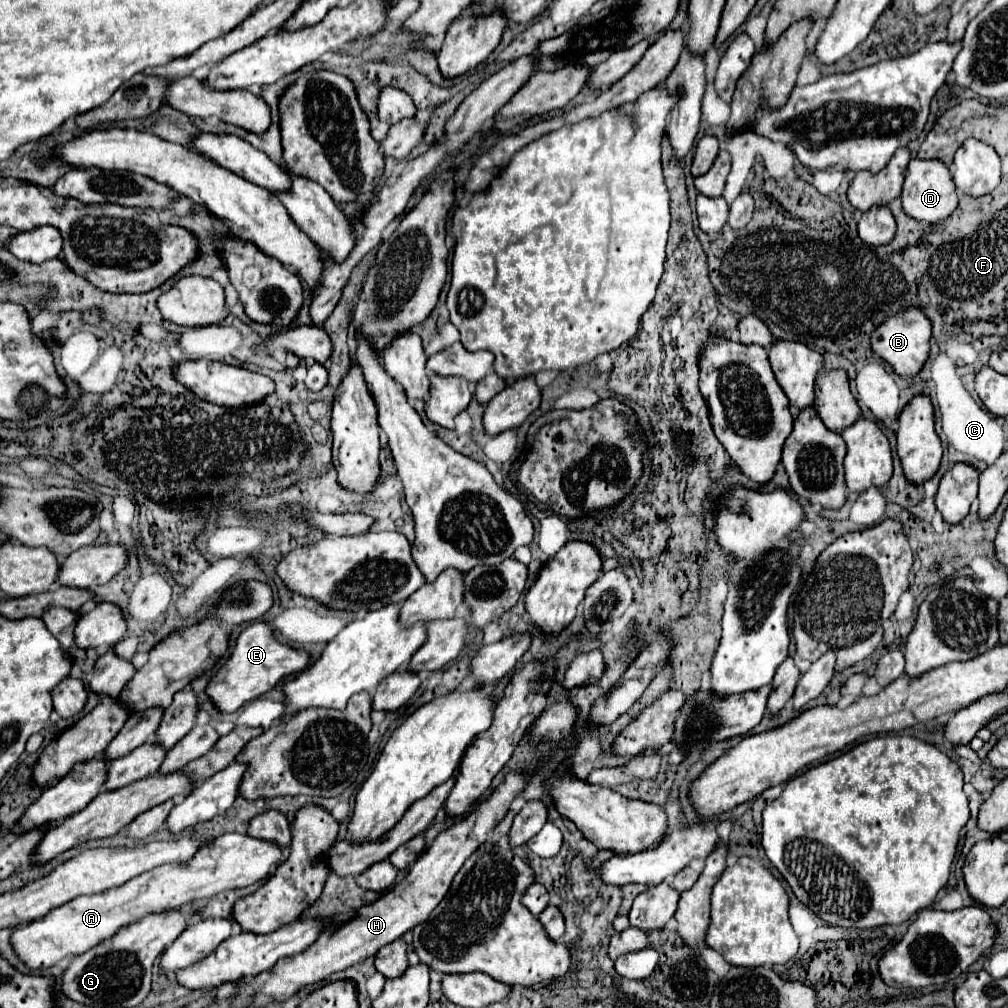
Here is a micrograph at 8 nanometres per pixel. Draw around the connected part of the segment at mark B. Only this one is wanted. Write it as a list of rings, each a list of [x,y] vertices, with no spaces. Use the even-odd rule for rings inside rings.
[[[908,308],[908,312],[902,312],[898,316],[886,320],[884,324],[878,326],[878,330],[874,330],[872,350],[884,362],[888,362],[898,376],[916,376],[922,370],[922,366],[924,366],[924,362],[928,358],[930,336],[932,336],[930,320],[922,314],[922,310]]]

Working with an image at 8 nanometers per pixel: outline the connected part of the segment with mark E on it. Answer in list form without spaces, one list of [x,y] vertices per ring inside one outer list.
[[[254,622],[240,632],[236,646],[230,652],[230,658],[210,678],[206,694],[220,712],[236,712],[240,706],[266,694],[286,676],[302,672],[308,666],[308,660],[310,660],[308,652],[280,644],[274,632],[266,628],[266,622]]]

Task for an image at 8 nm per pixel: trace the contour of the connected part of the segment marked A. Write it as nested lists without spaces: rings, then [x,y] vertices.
[[[224,834],[198,848],[198,852],[188,862],[158,866],[118,888],[110,888],[102,894],[78,896],[76,900],[54,908],[46,916],[14,930],[12,946],[28,968],[50,968],[64,956],[82,954],[112,938],[120,928],[130,926],[148,914],[178,910],[182,906],[208,900],[224,890],[252,886],[270,874],[270,866],[278,864],[282,854],[282,848],[276,844],[246,834]]]

